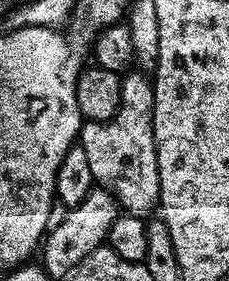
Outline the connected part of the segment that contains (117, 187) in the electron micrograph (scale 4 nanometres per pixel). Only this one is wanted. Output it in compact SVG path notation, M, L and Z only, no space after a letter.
M131 69L122 75L120 105L116 113L103 123L83 122L80 132L80 146L88 156L88 166L92 169L95 184L101 190L110 192L119 208L127 215L149 216L150 210L158 207L160 197L160 169L158 168L158 150L154 136L154 85L149 74Z

